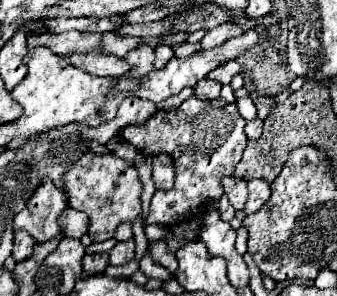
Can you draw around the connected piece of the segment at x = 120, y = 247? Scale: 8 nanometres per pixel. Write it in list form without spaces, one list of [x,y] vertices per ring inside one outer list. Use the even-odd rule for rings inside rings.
[[[126,240],[126,242],[118,242],[112,250],[110,250],[110,264],[112,266],[124,266],[134,258],[134,240]]]

